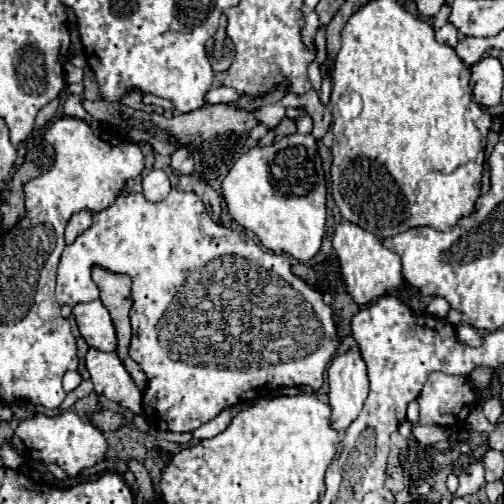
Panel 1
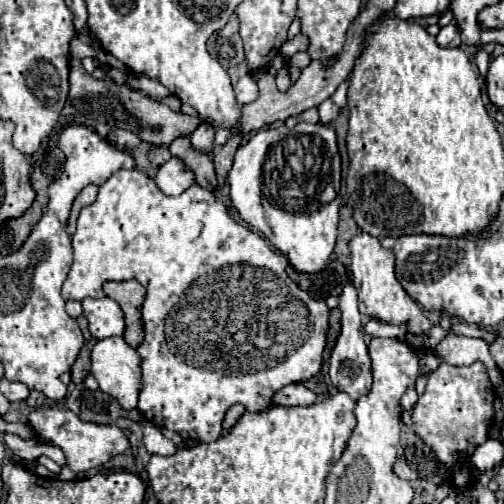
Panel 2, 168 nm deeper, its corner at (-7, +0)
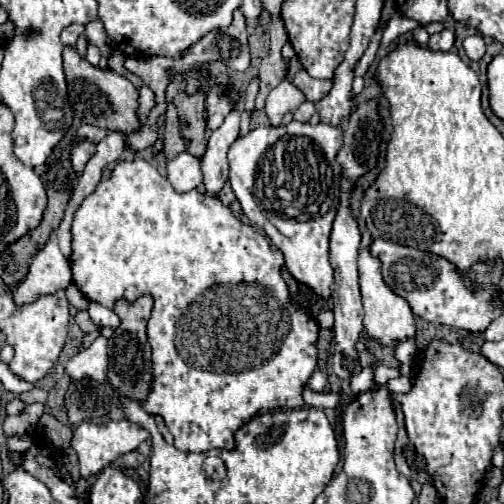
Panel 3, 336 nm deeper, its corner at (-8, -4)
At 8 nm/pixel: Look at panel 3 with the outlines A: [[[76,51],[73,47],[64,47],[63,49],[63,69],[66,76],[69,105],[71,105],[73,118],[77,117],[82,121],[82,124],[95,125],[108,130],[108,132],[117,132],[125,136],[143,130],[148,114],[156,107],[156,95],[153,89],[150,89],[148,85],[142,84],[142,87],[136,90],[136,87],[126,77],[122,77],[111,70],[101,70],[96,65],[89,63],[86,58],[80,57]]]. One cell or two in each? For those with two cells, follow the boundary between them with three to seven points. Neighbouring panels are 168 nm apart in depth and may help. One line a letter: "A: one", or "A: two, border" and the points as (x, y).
A: two, border (138, 90), (138, 115), (143, 123)

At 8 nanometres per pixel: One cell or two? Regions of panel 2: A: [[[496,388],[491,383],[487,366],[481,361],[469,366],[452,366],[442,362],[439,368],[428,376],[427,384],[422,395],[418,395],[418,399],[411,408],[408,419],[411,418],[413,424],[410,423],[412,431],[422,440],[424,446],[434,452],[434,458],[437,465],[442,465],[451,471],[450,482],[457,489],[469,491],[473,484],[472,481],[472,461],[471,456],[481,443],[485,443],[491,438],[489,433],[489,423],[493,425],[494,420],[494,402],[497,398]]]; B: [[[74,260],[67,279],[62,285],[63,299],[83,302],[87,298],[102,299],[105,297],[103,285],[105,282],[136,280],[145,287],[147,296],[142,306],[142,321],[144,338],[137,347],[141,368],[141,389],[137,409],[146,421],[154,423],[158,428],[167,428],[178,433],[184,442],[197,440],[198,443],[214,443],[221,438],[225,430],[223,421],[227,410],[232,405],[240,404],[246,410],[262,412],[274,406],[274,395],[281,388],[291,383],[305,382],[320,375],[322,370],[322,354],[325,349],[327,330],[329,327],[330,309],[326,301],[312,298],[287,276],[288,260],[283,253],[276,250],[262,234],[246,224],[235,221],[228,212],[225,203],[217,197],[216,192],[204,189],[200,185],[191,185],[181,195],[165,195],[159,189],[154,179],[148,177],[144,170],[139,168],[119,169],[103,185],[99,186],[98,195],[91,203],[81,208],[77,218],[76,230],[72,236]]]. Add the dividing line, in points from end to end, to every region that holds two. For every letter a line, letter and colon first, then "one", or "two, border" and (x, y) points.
A: one
B: one

